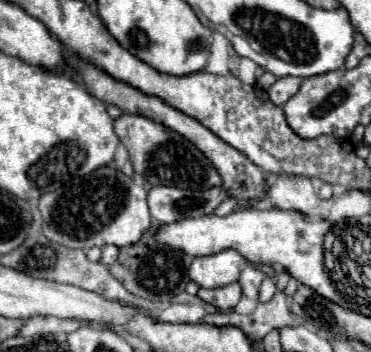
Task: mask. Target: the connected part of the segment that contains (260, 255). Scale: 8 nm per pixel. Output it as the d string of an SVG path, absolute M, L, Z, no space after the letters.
M234 210L228 216L206 214L198 218L184 218L170 224L160 224L154 240L160 244L168 244L176 250L182 250L190 256L210 256L222 250L236 250L252 264L278 264L288 270L296 280L316 288L320 296L344 306L348 304L336 288L332 288L332 280L328 280L328 270L324 268L324 236L332 224L328 220L308 220L294 210Z

